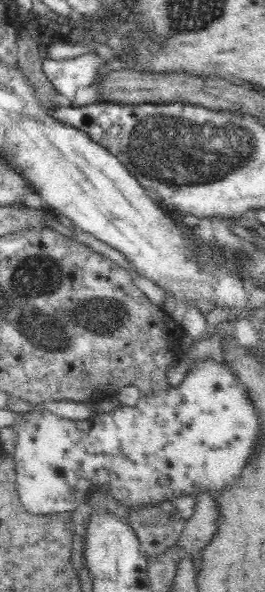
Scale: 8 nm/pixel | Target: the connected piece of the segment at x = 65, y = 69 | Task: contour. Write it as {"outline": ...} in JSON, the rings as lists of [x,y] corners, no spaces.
{"outline":[[[88,52],[68,59],[43,59],[45,76],[57,89],[57,93],[74,96],[80,87],[93,86],[100,75],[98,68],[105,63],[95,52]]]}

